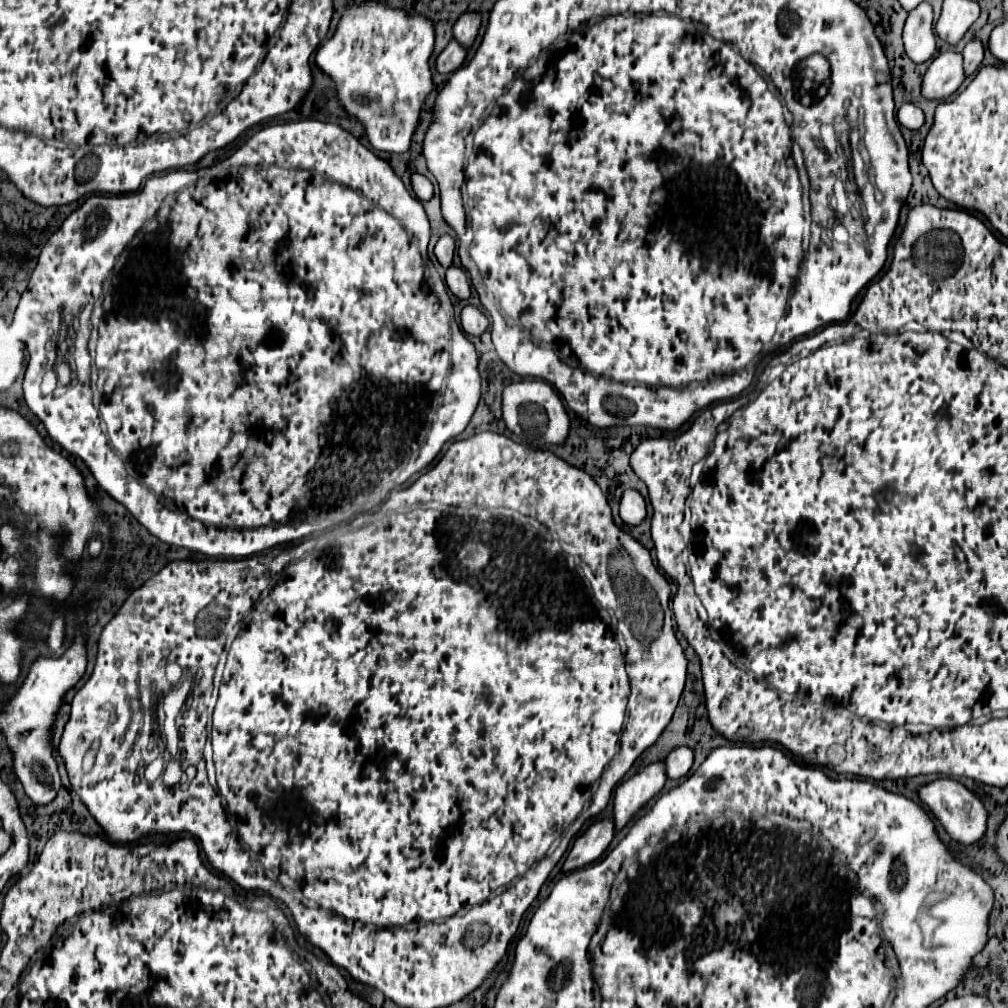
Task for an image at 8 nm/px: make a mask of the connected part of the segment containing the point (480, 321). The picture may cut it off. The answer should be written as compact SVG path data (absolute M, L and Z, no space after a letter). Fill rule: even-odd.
M464 306L462 314L460 314L460 324L466 334L480 336L488 328L488 318L476 306Z

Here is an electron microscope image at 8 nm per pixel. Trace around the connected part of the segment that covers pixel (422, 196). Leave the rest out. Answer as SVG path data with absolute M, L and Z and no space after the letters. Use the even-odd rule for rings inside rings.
M412 174L412 190L414 190L414 194L416 194L416 198L420 202L426 202L426 200L430 200L434 196L432 182L422 174Z

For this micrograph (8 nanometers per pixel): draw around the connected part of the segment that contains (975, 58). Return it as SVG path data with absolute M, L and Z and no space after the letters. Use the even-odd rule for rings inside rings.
M972 38L972 40L966 44L966 48L964 48L964 52L962 52L966 76L970 76L972 72L978 70L980 62L982 62L982 58L984 58L984 50L986 50L986 48L984 48L984 44L982 44L978 38Z

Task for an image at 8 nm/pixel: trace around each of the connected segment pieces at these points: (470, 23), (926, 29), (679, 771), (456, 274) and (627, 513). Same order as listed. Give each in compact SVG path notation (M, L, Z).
M468 12L468 14L462 14L454 26L454 38L470 48L478 30L480 30L480 22L482 22L482 14L476 14L476 12Z
M922 2L908 14L904 26L904 46L906 54L916 64L930 60L936 52L936 36L932 26L932 6L928 2Z
M678 746L674 748L668 758L666 758L666 774L668 778L682 778L688 774L688 770L692 768L692 762L694 762L694 754L688 746Z
M450 266L446 270L446 284L448 284L450 292L456 298L460 298L460 300L468 300L470 298L470 282L468 282L468 276L466 276L464 268Z
M624 490L620 498L620 518L626 524L640 524L646 516L646 502L636 490Z

